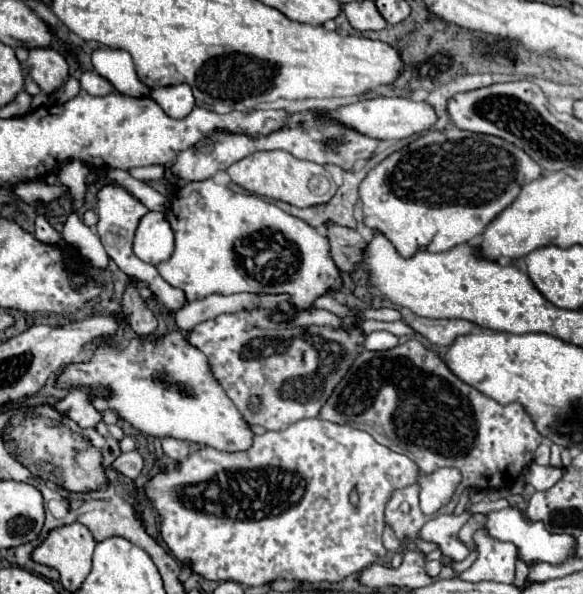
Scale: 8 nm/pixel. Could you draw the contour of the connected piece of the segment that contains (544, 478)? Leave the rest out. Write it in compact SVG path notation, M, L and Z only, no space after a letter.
M531 463L523 471L523 481L531 483L537 491L545 491L545 489L551 489L561 479L561 475L563 475L563 469L551 469L549 465L541 467L537 463Z

